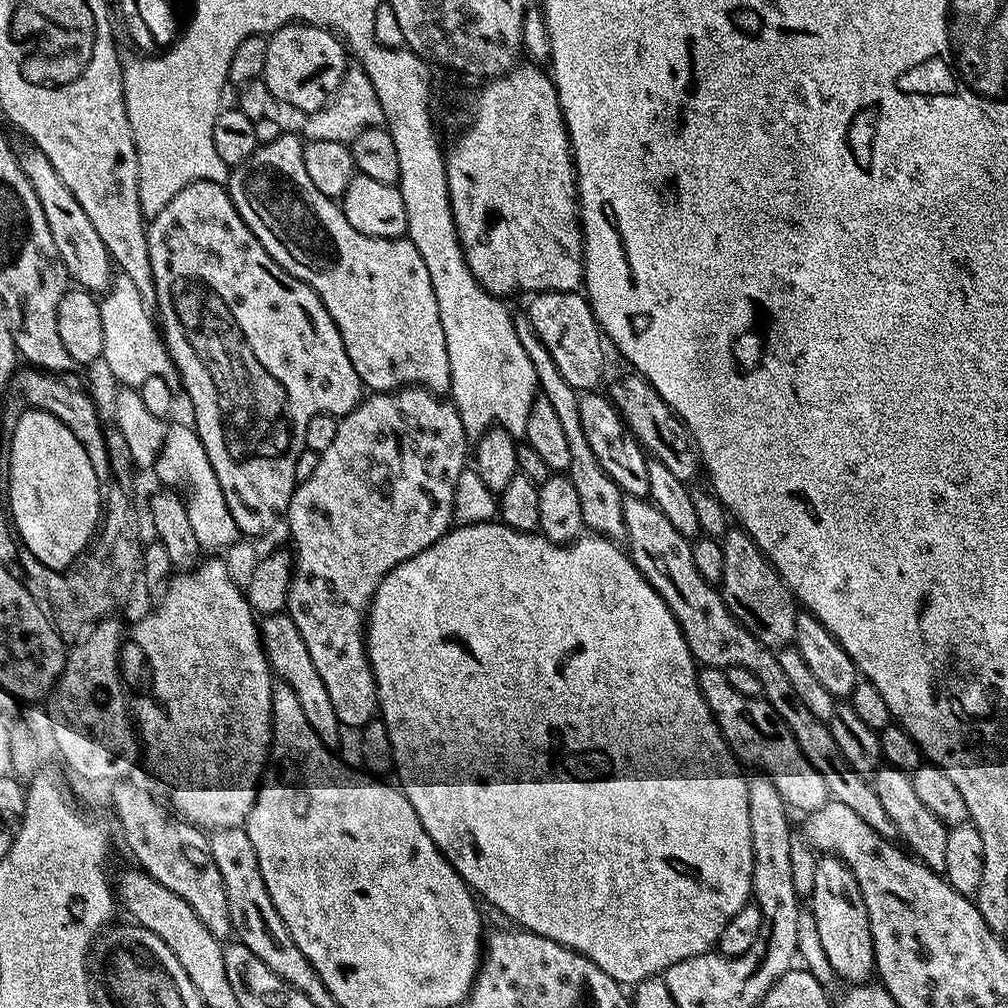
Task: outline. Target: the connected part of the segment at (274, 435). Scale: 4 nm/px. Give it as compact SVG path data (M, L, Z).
M199 180L174 194L166 206L156 216L151 217L147 225L148 245L150 246L150 270L154 270L154 286L156 287L156 306L158 324L162 329L164 343L168 345L168 352L176 364L176 370L180 374L183 395L188 395L192 403L192 416L194 429L202 446L205 447L206 455L217 475L218 483L225 495L230 514L237 523L237 530L245 537L264 536L276 523L283 521L286 516L286 508L283 503L276 504L276 476L291 477L296 470L296 458L298 450L304 448L306 438L306 422L318 414L330 414L334 417L346 415L354 410L362 399L362 385L358 378L358 370L354 370L354 362L346 354L346 346L342 342L342 334L338 326L330 318L326 306L318 298L318 294L309 284L294 278L254 238L252 231L242 222L238 210L228 197L228 189L225 185L215 184L209 180Z

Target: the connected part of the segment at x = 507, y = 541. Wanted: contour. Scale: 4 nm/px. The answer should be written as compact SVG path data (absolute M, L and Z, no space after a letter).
M489 522L489 523L487 523L487 524L460 524L460 525L459 525L459 526L456 526L456 527L453 527L453 528L452 528L452 529L451 529L451 530L450 530L450 531L449 531L449 532L447 532L447 533L446 533L446 535L445 535L445 536L444 536L444 537L442 537L442 539L441 539L441 540L439 540L439 541L438 541L438 542L434 542L434 543L433 543L433 544L432 544L432 545L431 545L431 546L430 546L430 547L429 547L429 548L427 548L427 549L426 549L426 550L422 550L422 551L421 551L421 552L419 552L419 553L418 553L418 554L414 554L414 558L413 558L413 559L412 559L412 560L407 560L407 561L406 561L406 562L402 562L402 563L401 563L401 564L400 564L400 565L399 565L399 566L397 566L397 567L396 567L396 568L395 568L395 569L394 569L394 570L390 570L390 574L386 574L386 578L385 578L385 579L384 579L384 580L383 580L383 582L381 582L381 583L380 583L380 585L379 585L379 586L378 586L378 590L377 590L377 591L376 591L376 593L375 593L375 594L374 594L374 598L373 598L373 599L372 599L372 606L371 606L371 608L369 608L369 610L368 610L368 619L367 619L367 621L366 621L366 643L367 643L367 645L368 645L368 660L369 660L369 662L370 662L370 663L372 663L372 673L373 673L373 674L374 674L374 678L375 678L375 679L376 679L376 699L377 699L377 701L378 701L378 716L379 716L379 719L381 719L381 720L383 720L383 721L384 721L384 725L385 725L385 726L386 726L386 730L387 730L387 731L388 731L388 733L389 733L389 734L390 734L390 742L391 742L391 743L392 743L392 745L393 745L393 746L394 746L394 758L395 758L395 759L396 759L396 767L395 767L395 769L394 769L394 772L395 772L395 775L397 775L397 774L398 774L398 775L400 775L400 780L399 780L399 779L398 779L398 784L399 784L399 787L400 787L400 788L401 788L401 789L402 789L402 791L403 791L403 793L404 793L404 796L405 796L405 798L407 798L407 799L408 799L408 801L409 801L409 802L410 802L410 806L414 806L414 814L418 814L418 822L422 822L422 826L423 826L423 827L424 827L424 829L425 829L425 830L426 830L426 834L430 834L430 838L431 838L431 839L432 839L432 841L433 841L433 842L434 842L434 846L438 846L438 850L439 850L439 851L440 851L440 852L441 852L441 854L442 854L442 855L443 855L443 856L445 856L445 858L446 858L446 859L447 859L447 860L449 860L449 861L450 861L450 863L451 863L451 864L452 864L452 869L454 869L454 870L455 870L455 871L456 871L456 873L457 873L457 874L458 874L458 875L459 875L459 876L461 876L461 878L462 878L462 879L464 879L464 880L465 880L465 881L466 881L466 883L468 883L468 886L469 886L469 888L471 888L471 889L472 889L472 891L473 891L473 893L475 893L475 895L476 895L476 896L477 896L477 897L479 897L479 899L480 899L480 900L481 900L481 901L483 901L483 903L484 903L484 904L485 904L485 905L487 905L487 904L486 904L486 903L488 903L488 904L493 904L493 906L494 906L494 907L496 907L496 908L497 908L497 910L498 910L498 911L500 911L500 912L505 912L505 914L506 914L506 915L508 915L508 916L509 916L509 918L510 918L510 919L512 919L512 920L509 920L509 921L511 921L511 923L512 923L512 924L513 924L513 925L516 925L516 926L519 926L519 927L522 927L522 928L526 928L526 929L528 929L528 931L530 931L530 932L533 932L533 933L534 933L534 934L542 934L542 938L550 938L550 939L551 939L551 940L553 940L553 941L554 941L554 942L558 942L558 943L559 943L559 944L561 944L561 945L562 945L562 946L566 946L566 947L567 947L567 948L569 948L569 949L570 949L570 950L574 950L574 951L575 951L575 952L577 952L577 953L578 953L578 954L582 954L582 955L583 955L583 956L585 956L585 957L586 957L586 958L590 958L590 962L594 962L594 963L595 963L595 964L596 964L596 965L597 965L597 966L598 966L598 970L606 970L606 974L610 974L610 978L614 978L614 979L615 979L615 980L616 980L616 981L618 981L618 982L619 982L619 983L620 983L620 985L621 985L621 986L635 986L635 985L637 985L637 984L640 984L640 983L641 983L641 982L643 982L643 980L645 980L645 979L646 979L646 978L650 978L650 977L651 977L651 976L660 976L660 975L661 975L661 974L662 974L662 973L663 973L663 972L665 972L665 971L666 971L666 970L667 970L667 968L669 968L669 967L670 967L670 966L674 966L674 962L682 962L682 961L683 961L683 960L685 960L685 959L686 959L686 958L690 958L690 957L691 957L691 956L703 956L703 955L705 955L705 954L708 954L708 953L711 953L711 952L712 952L712 951L713 951L713 949L715 949L715 948L716 948L716 947L717 947L717 945L719 945L719 942L720 942L720 935L721 935L721 934L722 934L722 930L726 930L726 922L730 922L730 918L734 918L734 914L738 914L738 910L742 910L742 906L746 906L746 905L747 905L747 904L748 904L748 903L750 903L750 897L751 897L751 894L752 894L752 867L753 867L753 866L754 866L754 854L753 854L753 853L752 853L752 843L751 843L751 842L750 842L750 806L749 806L749 805L748 805L748 781L747 781L747 779L746 779L746 776L745 776L745 773L743 773L743 774L742 774L742 773L740 773L740 771L742 771L742 765L741 765L741 763L740 763L740 761L739 761L739 760L737 760L737 759L736 759L736 757L735 757L735 756L733 756L733 755L732 755L732 752L731 752L731 750L729 750L729 748L728 748L728 743L726 743L726 742L725 742L725 741L724 741L724 736L723 736L723 734L722 734L722 733L720 733L720 728L719 728L719 727L718 727L718 726L717 726L717 725L716 725L716 719L714 719L714 717L712 717L712 711L711 711L711 710L710 710L710 706L709 706L709 705L708 705L708 703L707 703L707 702L706 702L706 698L705 698L705 697L704 697L704 695L703 695L703 694L702 694L702 690L701 690L701 689L700 689L700 677L699 677L699 675L698 675L698 665L697 665L697 663L696 663L696 659L694 659L694 658L693 658L693 657L692 657L692 651L691 651L691 650L690 650L690 646L688 646L688 645L687 645L687 644L686 644L686 638L685 638L685 637L684 637L684 635L683 635L683 634L682 634L682 630L681 630L681 629L680 629L680 627L679 627L679 626L678 626L678 622L677 622L677 621L676 621L676 619L675 619L675 618L674 618L674 614L673 614L673 613L672 613L672 611L671 611L671 610L670 610L670 606L666 606L666 602L662 602L662 598L661 598L661 597L660 597L660 595L659 595L659 594L658 594L658 590L654 590L654 586L650 586L650 582L646 582L646 578L645 578L645 577L644 577L644 576L643 576L643 574L642 574L642 573L640 573L640 572L639 572L639 571L638 571L638 569L636 569L636 567L635 567L635 566L634 566L634 562L633 562L633 561L632 561L632 558L631 558L631 556L629 556L629 555L628 555L628 553L627 553L627 551L625 551L625 549L624 549L624 548L623 548L623 547L621 547L621 545L620 545L620 544L619 544L619 543L616 543L616 542L613 542L613 541L610 541L610 540L608 540L608 539L606 539L606 537L604 537L604 536L598 536L598 535L595 535L595 534L584 534L584 535L581 535L581 537L580 537L580 539L579 539L579 540L577 540L577 541L575 541L575 542L573 542L573 543L571 543L571 544L555 544L555 543L554 543L554 542L550 542L550 541L549 541L549 540L547 540L547 539L546 539L546 537L545 537L545 536L541 536L541 535L539 535L539 534L537 534L537 533L536 533L536 532L519 532L519 531L518 531L518 530L514 530L514 529L513 529L513 528L508 528L508 527L506 527L506 525L504 525L504 524L502 524L502 523L499 523L499 522Z

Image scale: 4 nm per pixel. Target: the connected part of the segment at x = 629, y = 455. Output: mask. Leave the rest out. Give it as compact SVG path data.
M588 390L581 395L578 402L578 414L582 417L582 430L586 433L586 442L598 458L598 466L618 482L620 491L630 496L648 496L650 477L646 474L649 457L641 448L632 431L624 424L614 402L603 391Z

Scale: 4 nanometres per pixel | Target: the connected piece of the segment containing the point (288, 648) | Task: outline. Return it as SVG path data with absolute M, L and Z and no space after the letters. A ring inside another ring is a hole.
M273 612L272 615L263 617L259 626L260 641L264 644L268 665L283 683L294 690L302 711L306 714L306 722L310 722L310 730L314 730L314 734L318 734L318 738L328 748L339 749L342 725L338 722L338 713L334 711L326 685L322 683L322 677L310 658L310 650L306 650L306 642L302 642L302 634L298 634L298 626L294 626L294 622L284 612Z

